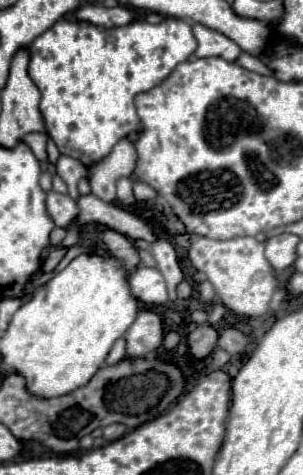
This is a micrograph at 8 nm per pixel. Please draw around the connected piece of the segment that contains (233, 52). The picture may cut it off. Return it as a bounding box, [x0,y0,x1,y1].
[193,25,241,61]

